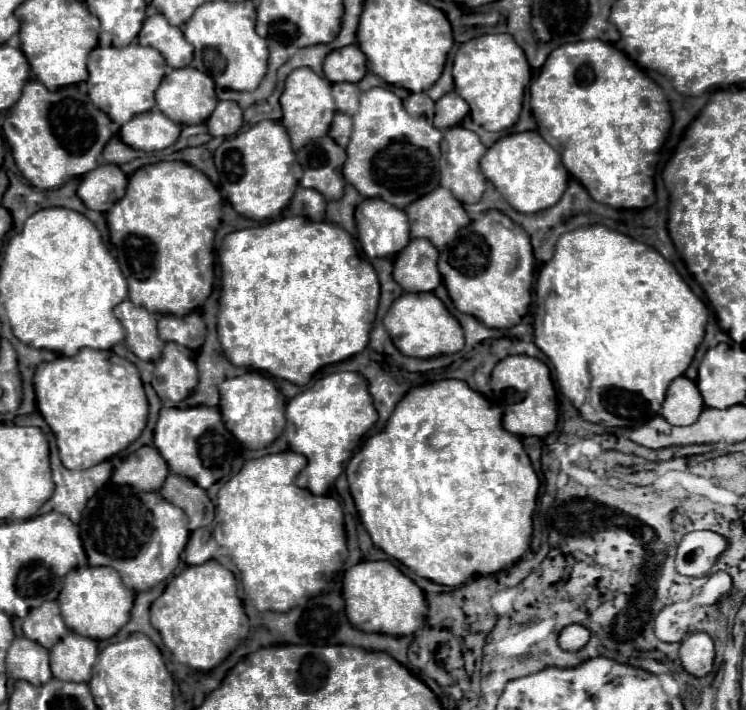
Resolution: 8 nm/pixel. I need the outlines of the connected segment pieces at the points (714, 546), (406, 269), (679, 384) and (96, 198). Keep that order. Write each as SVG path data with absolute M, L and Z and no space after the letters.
M691 531L687 533L677 549L677 571L689 577L705 575L727 549L729 541L715 531Z
M411 239L409 245L397 253L393 279L403 287L403 291L409 293L421 293L421 291L433 291L441 283L437 263L439 252L427 239Z
M677 377L669 389L665 403L661 407L661 417L671 425L685 427L693 425L703 411L703 399L695 381L687 377Z
M99 165L97 169L83 175L77 195L81 201L95 211L109 211L109 207L125 195L127 175L117 165Z

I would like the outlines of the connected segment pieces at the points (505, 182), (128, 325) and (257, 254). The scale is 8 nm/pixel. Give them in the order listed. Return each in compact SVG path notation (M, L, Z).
M537 131L511 133L495 141L481 157L481 171L519 213L535 213L553 207L567 189L569 179L561 157L553 147L549 147L549 143L541 139Z
M123 301L115 307L115 317L125 329L127 347L143 361L157 361L161 357L163 341L157 335L157 319L145 307L137 307L131 301Z
M283 217L259 227L251 229L241 229L229 233L221 247L219 247L219 265L221 265L221 297L219 297L219 317L217 317L217 333L221 347L227 355L227 359L237 365L237 367L251 367L257 371L267 371L279 379L287 379L295 385L305 385L309 383L311 375L319 371L325 365L345 361L357 353L361 353L367 347L369 333L376 319L377 303L380 297L380 283L377 279L375 269L367 259L363 259L353 243L353 237L343 231L341 227L328 222L311 221L311 219L301 219L301 217Z

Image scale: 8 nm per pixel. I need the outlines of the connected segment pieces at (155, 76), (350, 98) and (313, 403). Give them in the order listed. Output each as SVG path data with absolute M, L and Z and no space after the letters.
M131 43L127 47L95 47L89 53L87 93L95 107L101 107L115 125L127 123L133 115L155 107L155 89L165 75L165 59L153 47Z
M333 83L333 97L337 111L345 115L355 115L359 111L359 87L355 83Z
M331 373L323 379L319 379L311 389L295 395L289 403L287 403L287 411L285 411L285 437L289 447L295 453L301 453L307 457L307 467L301 471L301 475L297 477L297 485L309 489L313 495L323 495L329 491L329 487L335 483L335 479L341 475L343 465L347 463L347 459L353 455L355 447L359 445L359 439L369 431L369 427L377 421L377 411L373 407L373 399L367 391L367 381L361 379L357 373Z

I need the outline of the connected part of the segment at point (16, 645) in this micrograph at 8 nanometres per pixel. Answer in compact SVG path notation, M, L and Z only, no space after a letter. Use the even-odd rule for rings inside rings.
M27 637L15 639L7 651L7 673L33 685L47 683L51 679L49 651Z

